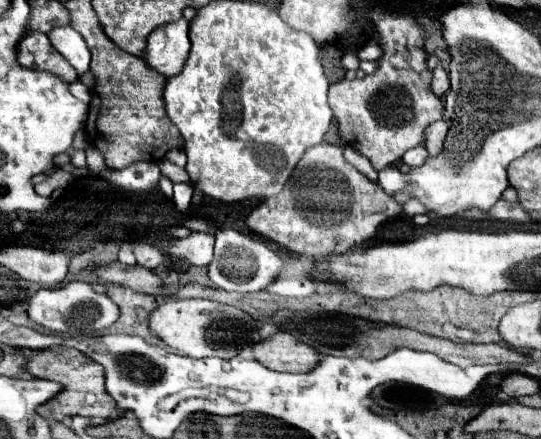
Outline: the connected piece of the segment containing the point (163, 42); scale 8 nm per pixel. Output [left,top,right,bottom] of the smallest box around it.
[143,18,189,78]

